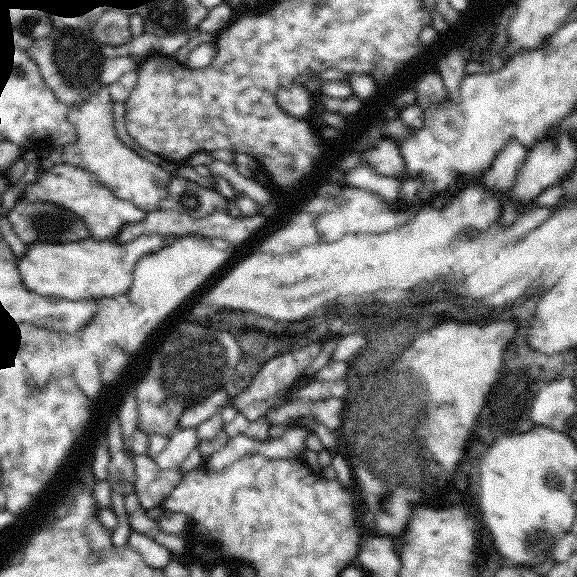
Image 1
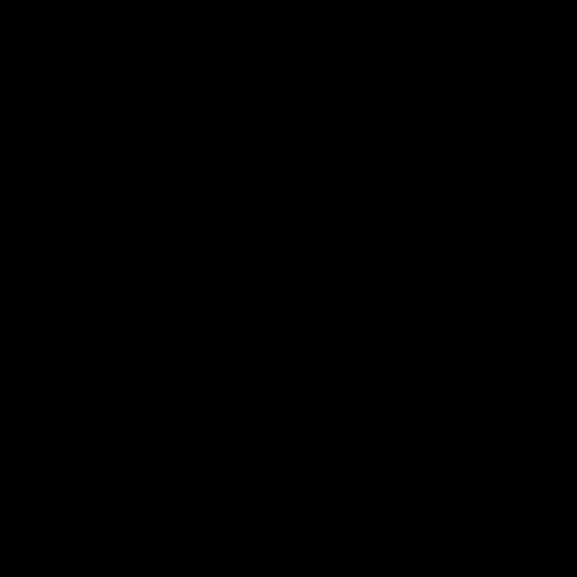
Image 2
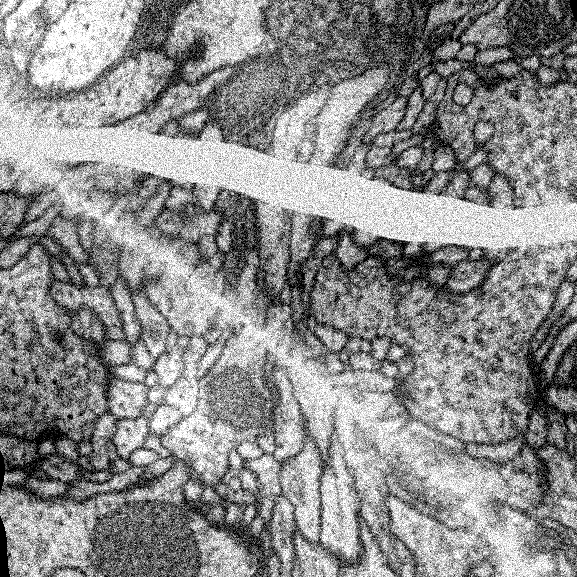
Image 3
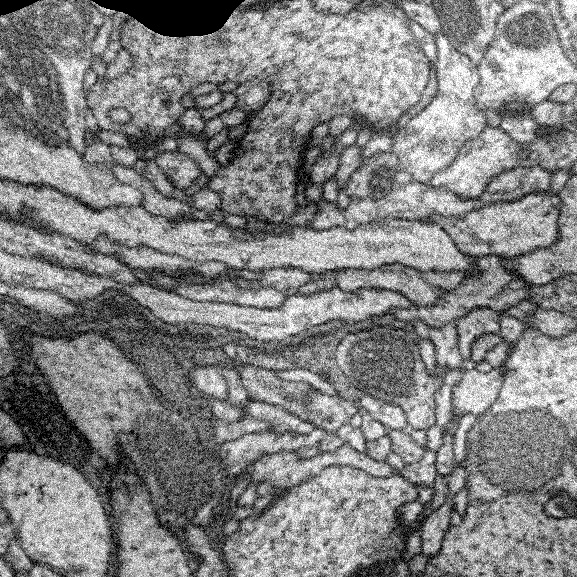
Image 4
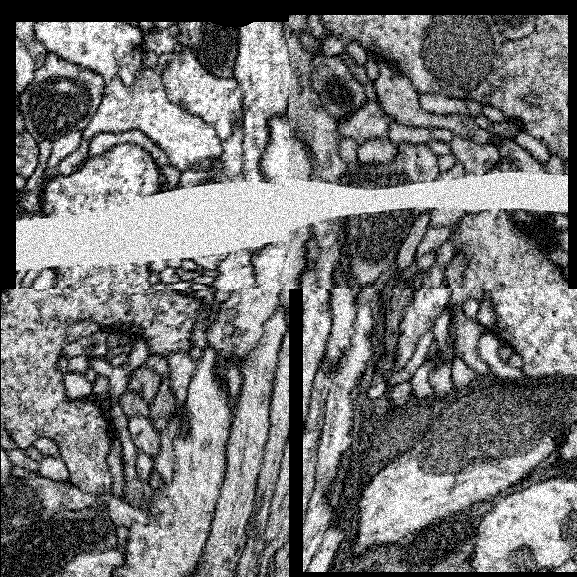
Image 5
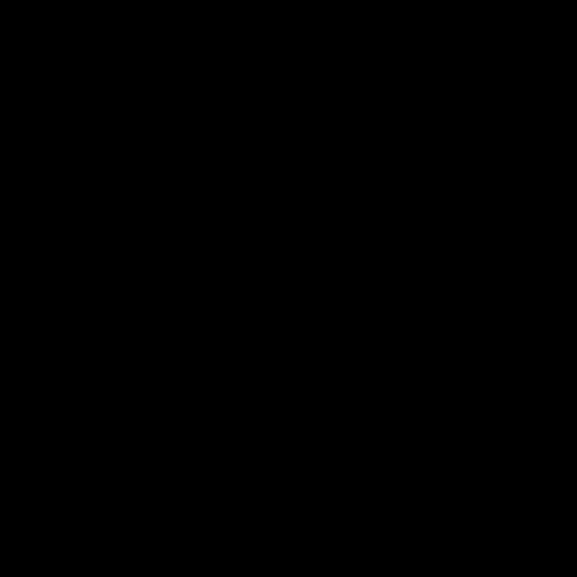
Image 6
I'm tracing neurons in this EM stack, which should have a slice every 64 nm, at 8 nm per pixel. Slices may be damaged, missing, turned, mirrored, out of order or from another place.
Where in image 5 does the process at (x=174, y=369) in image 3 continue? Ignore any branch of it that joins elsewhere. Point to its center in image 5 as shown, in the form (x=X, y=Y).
(x=437, y=289)

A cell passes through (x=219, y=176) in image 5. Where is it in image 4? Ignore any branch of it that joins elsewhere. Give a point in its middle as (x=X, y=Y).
(x=379, y=177)

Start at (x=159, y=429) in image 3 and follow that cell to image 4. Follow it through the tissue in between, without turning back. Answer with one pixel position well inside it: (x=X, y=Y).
(x=393, y=418)

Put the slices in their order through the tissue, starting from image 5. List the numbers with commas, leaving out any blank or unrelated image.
5, 1, 4, 3

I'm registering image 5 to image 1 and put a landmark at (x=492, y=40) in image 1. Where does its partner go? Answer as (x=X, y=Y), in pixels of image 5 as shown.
(x=97, y=545)

